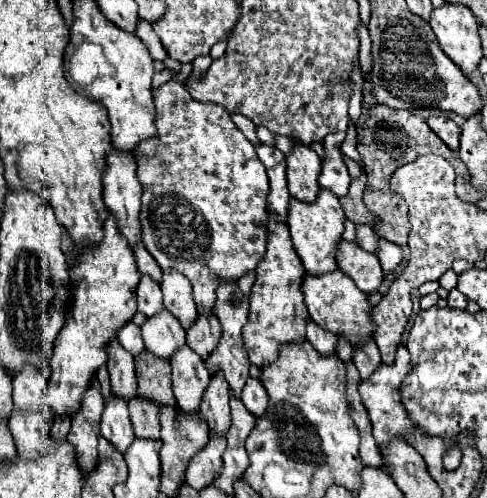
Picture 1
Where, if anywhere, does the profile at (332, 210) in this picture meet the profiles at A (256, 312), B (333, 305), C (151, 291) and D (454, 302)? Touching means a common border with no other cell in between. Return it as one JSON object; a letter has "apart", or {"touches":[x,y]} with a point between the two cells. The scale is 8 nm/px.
{"A":{"touches":[295,249]},"B":{"touches":[324,274]},"C":"apart","D":"apart"}

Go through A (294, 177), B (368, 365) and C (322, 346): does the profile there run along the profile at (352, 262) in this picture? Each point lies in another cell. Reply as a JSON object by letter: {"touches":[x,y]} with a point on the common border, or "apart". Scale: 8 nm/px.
{"A":"apart","B":"apart","C":"apart"}

